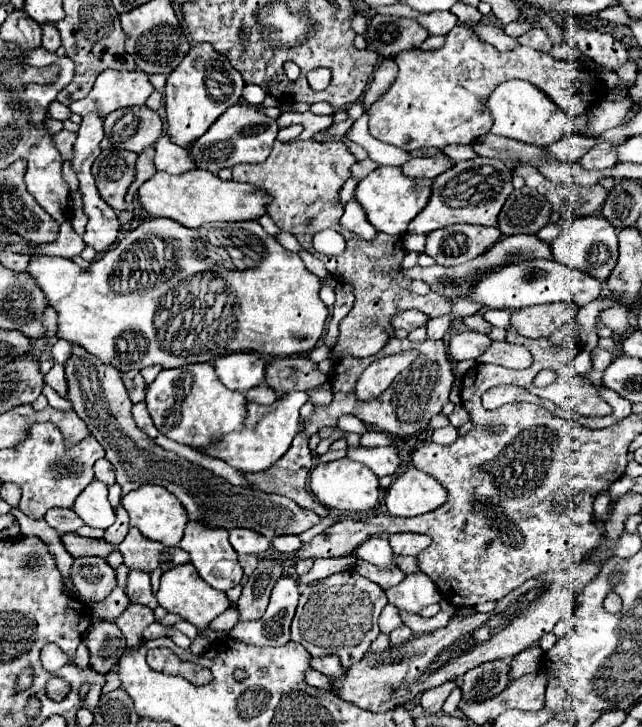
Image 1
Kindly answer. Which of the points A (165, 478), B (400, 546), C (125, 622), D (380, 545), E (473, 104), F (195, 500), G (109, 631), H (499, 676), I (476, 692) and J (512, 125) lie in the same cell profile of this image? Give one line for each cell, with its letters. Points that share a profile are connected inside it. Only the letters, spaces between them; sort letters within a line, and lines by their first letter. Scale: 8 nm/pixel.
A F
B
C
D
E
G
H I
J

